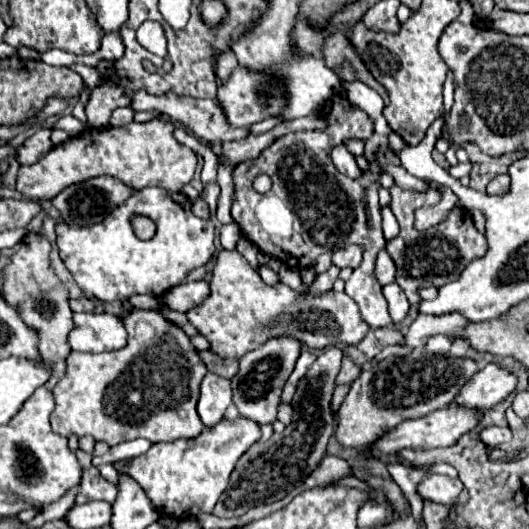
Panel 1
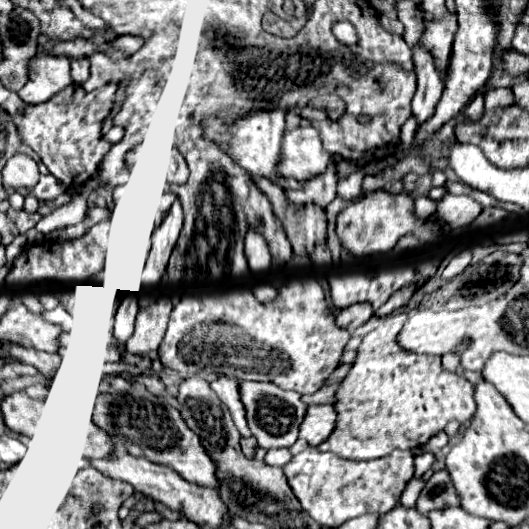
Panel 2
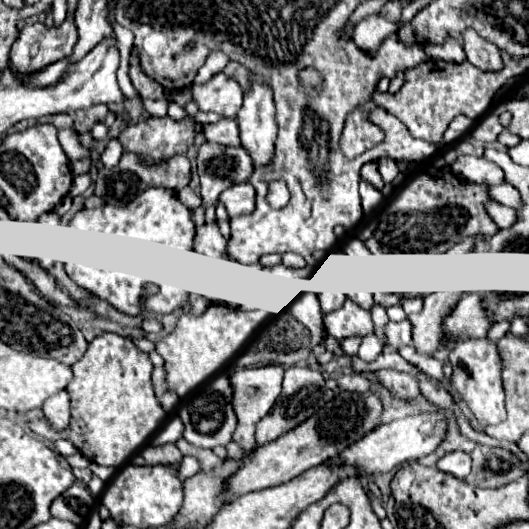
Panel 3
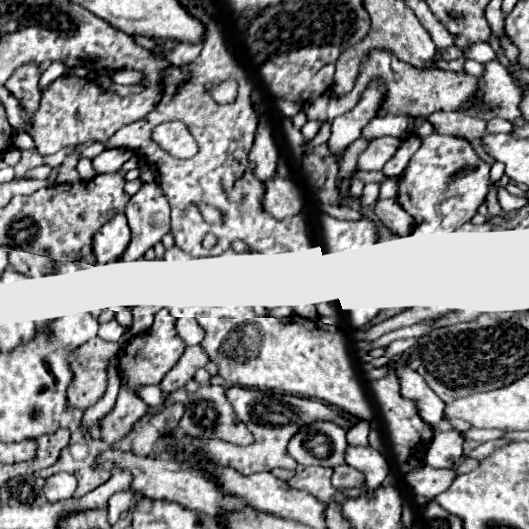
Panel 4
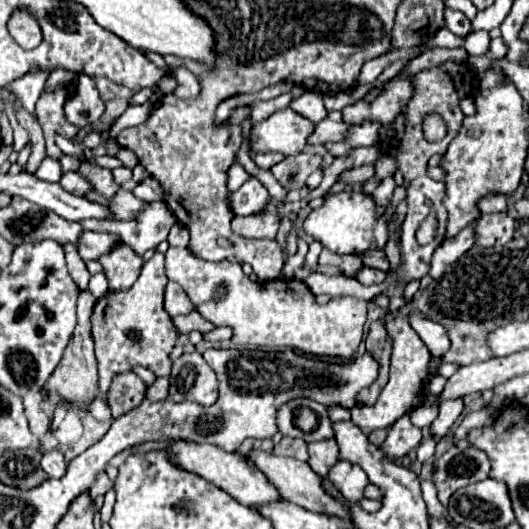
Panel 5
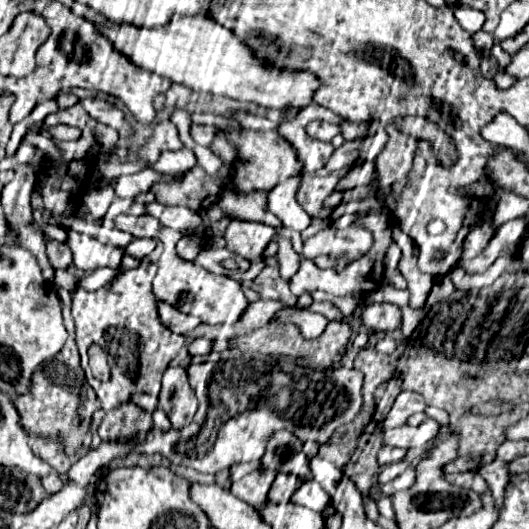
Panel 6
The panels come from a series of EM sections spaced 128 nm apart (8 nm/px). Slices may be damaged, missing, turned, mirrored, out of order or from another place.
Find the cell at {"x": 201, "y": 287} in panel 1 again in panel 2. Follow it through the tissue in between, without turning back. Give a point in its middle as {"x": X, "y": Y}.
{"x": 355, "y": 317}

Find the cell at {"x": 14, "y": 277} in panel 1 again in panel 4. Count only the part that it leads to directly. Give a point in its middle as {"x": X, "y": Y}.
{"x": 445, "y": 452}

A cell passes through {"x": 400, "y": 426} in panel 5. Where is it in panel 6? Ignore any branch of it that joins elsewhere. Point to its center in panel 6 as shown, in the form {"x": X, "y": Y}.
{"x": 406, "y": 404}

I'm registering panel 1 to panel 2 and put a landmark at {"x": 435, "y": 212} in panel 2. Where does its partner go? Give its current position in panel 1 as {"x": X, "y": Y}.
{"x": 92, "y": 145}

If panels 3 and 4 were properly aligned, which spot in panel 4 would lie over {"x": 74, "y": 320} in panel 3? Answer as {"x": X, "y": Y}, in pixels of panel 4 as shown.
{"x": 406, "y": 351}

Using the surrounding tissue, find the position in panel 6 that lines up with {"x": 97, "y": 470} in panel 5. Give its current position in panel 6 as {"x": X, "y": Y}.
{"x": 86, "y": 483}

